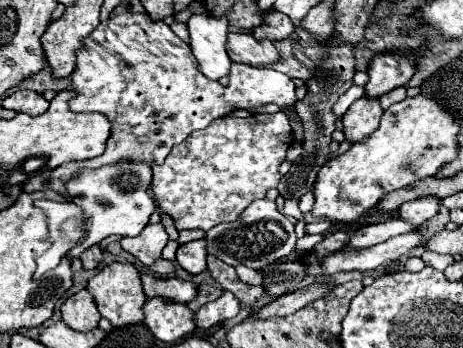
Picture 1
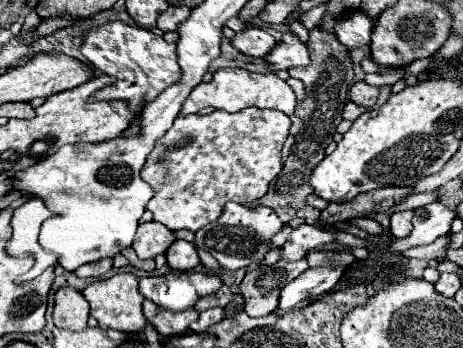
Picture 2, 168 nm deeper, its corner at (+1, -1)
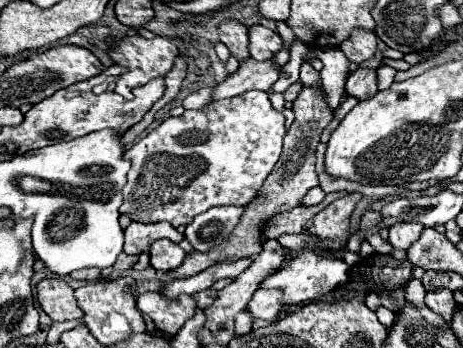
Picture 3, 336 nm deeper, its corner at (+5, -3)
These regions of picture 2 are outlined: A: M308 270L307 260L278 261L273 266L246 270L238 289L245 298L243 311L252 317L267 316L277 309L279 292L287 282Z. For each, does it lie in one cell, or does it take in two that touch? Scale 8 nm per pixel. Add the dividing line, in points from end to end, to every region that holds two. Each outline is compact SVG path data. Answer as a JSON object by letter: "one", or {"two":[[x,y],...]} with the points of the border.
{"A":"one"}

